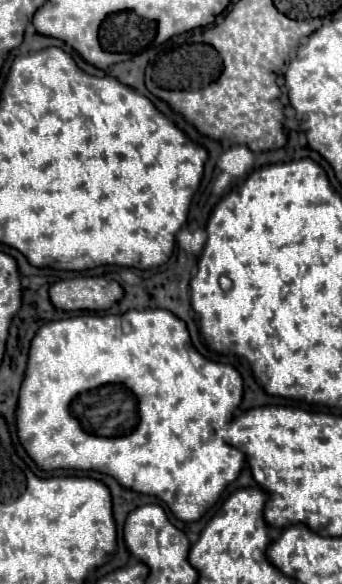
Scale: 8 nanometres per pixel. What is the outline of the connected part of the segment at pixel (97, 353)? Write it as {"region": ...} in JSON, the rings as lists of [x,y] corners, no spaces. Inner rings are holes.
{"region":[[[131,309],[125,315],[77,315],[61,321],[51,321],[43,325],[37,335],[31,341],[29,349],[29,365],[25,371],[25,381],[21,385],[19,405],[17,405],[17,429],[19,429],[19,441],[27,449],[27,453],[35,459],[35,463],[45,469],[95,469],[107,475],[113,475],[123,487],[129,487],[139,493],[155,495],[161,501],[165,501],[171,509],[171,513],[181,521],[197,521],[209,507],[215,505],[215,501],[221,497],[223,489],[233,483],[243,465],[245,455],[231,447],[229,443],[221,441],[217,431],[223,427],[223,431],[229,427],[233,419],[233,411],[239,407],[243,399],[243,377],[233,365],[215,363],[207,357],[203,357],[197,349],[191,345],[191,337],[187,333],[185,321],[181,321],[177,315],[173,315],[167,309],[145,309],[137,311]]]}

